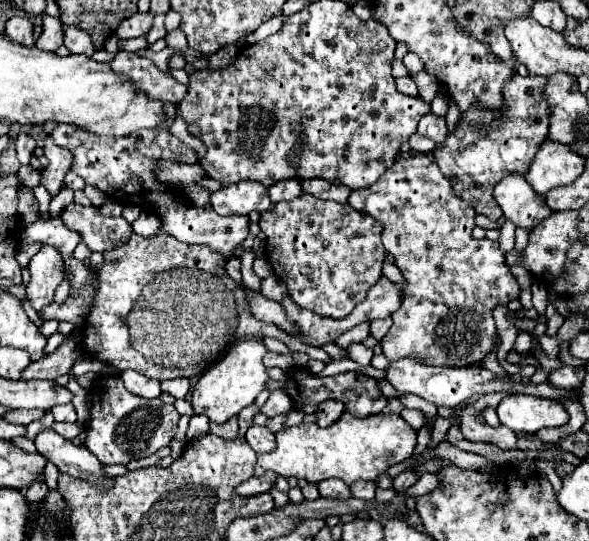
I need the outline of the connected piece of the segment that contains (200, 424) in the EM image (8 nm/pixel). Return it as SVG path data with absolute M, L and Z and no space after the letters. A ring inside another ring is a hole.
M193 415L186 436L188 440L199 438L209 432L210 420L205 415Z

